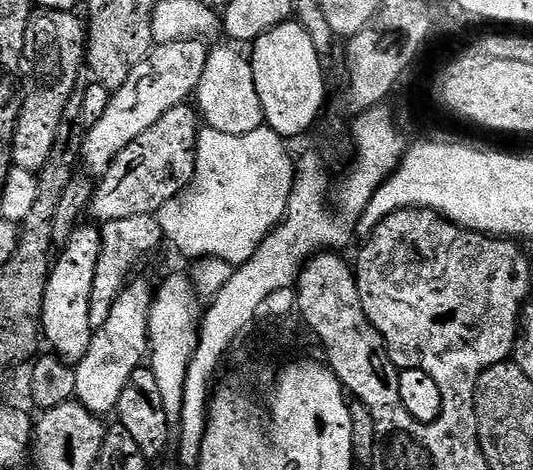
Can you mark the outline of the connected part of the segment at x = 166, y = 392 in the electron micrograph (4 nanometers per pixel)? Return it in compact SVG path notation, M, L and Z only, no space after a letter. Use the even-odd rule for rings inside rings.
M186 274L171 275L153 295L151 316L147 326L149 336L149 366L161 389L161 405L165 405L167 422L178 424L185 399L186 371L197 349L201 318L201 305L196 290Z

